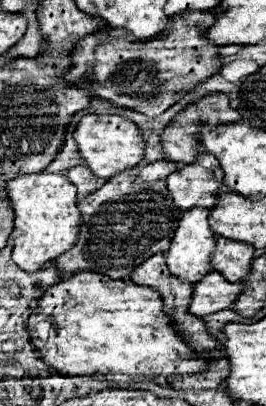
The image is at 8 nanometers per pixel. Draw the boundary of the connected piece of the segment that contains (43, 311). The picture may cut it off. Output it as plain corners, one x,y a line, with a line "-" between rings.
77,272
71,278
47,288
45,296
39,298
39,306
33,308
27,330
35,334
35,326
47,320
51,322
49,340
41,342
31,336
31,342
39,350
43,362
55,368
63,376
97,376
97,374
129,374
129,376
183,376
207,370
207,362
197,356
197,352
183,340
183,336
173,328
169,316
163,310
161,294
149,286
137,286
133,282
109,280
107,276
95,272

